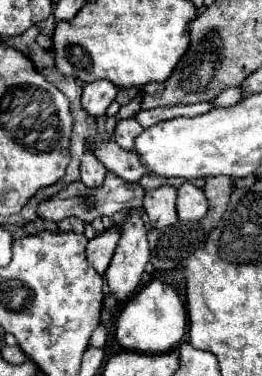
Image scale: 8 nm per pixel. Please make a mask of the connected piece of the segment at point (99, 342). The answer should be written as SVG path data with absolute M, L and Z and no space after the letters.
M99 323L99 326L93 331L89 345L97 348L104 347L108 338L108 331L103 326L103 324Z

